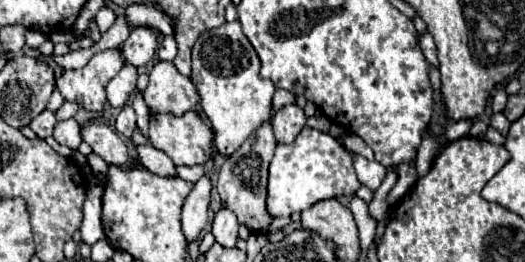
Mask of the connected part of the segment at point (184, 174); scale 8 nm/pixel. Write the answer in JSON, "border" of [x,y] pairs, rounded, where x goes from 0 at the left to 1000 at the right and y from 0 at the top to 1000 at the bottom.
{"border":[[[373,630],[364,645],[350,645],[350,634],[335,634],[335,668],[354,691],[373,698],[389,668],[389,630]]]}

